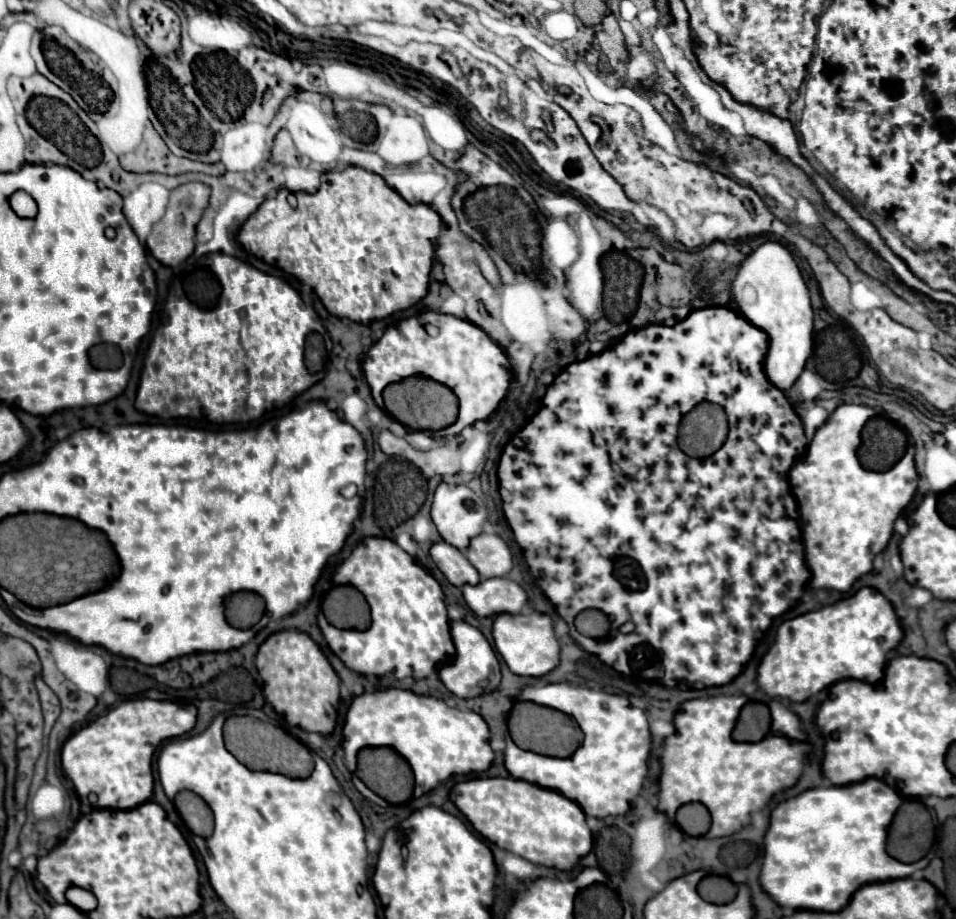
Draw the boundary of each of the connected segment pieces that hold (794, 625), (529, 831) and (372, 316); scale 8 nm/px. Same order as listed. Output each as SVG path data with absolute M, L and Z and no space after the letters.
M863 587L855 595L841 599L829 607L823 607L819 611L809 611L805 615L783 621L781 627L777 629L777 639L773 647L759 665L757 683L761 691L765 691L769 697L787 697L791 701L807 701L825 687L843 679L877 683L883 679L887 653L895 649L901 639L903 639L903 627L889 599L873 587Z
M485 777L463 781L453 787L451 801L485 839L537 865L567 869L569 873L593 847L593 833L575 801L523 779Z
M361 167L323 173L317 193L299 193L297 209L287 203L287 195L287 189L281 189L275 197L265 199L241 227L239 241L247 253L311 285L331 315L347 317L357 323L371 323L407 309L427 295L435 257L433 241L441 231L441 215L433 207L425 203L407 203L383 177Z

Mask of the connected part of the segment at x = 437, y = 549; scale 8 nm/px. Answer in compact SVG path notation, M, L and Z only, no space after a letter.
M441 541L431 547L431 557L441 569L441 573L447 577L447 581L455 587L463 587L465 583L479 583L477 569L467 561L467 557L457 551L453 545Z

